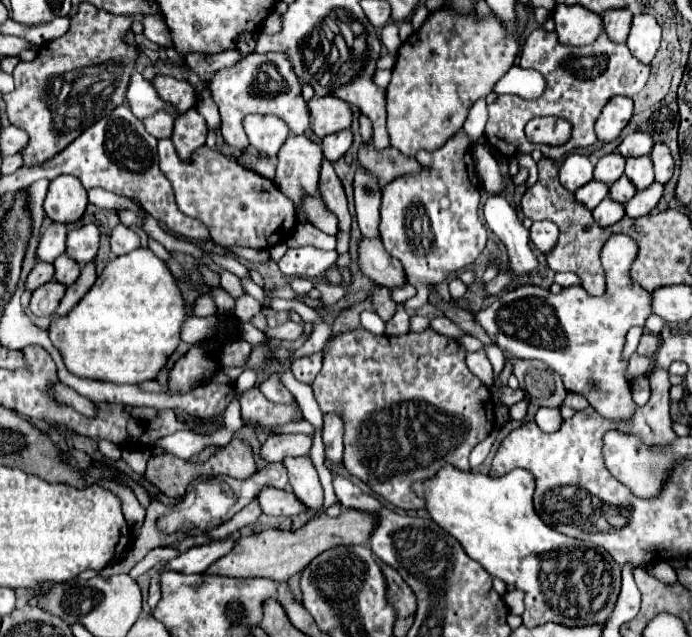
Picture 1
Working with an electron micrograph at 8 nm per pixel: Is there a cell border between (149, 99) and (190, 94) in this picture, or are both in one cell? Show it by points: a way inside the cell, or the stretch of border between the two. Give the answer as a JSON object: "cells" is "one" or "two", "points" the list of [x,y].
{"cells":"two","points":[[151,80],[158,90],[158,95],[161,98],[165,98],[166,101],[173,102],[181,113]]}

